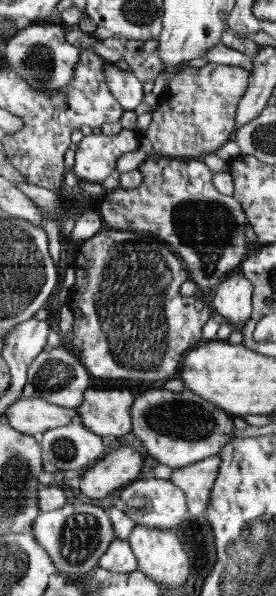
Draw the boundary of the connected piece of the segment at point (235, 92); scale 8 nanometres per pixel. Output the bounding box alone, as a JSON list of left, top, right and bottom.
[145,62,250,159]

